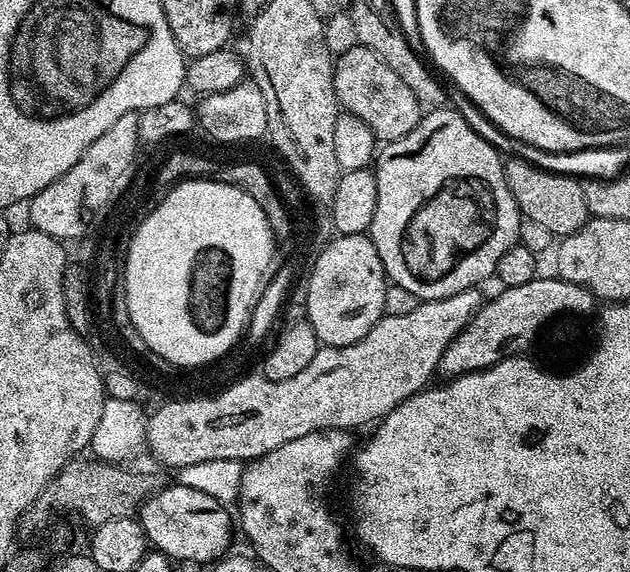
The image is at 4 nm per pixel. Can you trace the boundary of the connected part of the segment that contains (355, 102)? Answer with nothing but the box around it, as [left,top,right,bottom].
[333,43,423,143]

